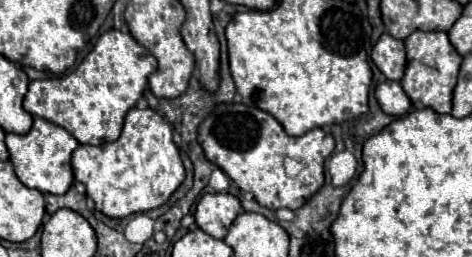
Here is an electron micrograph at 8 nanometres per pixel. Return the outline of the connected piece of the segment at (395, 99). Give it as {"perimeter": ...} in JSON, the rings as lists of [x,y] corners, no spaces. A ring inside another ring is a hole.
{"perimeter":[[[384,82],[376,88],[376,98],[380,102],[380,108],[390,116],[404,116],[410,112],[412,102],[402,90],[400,82]]]}

